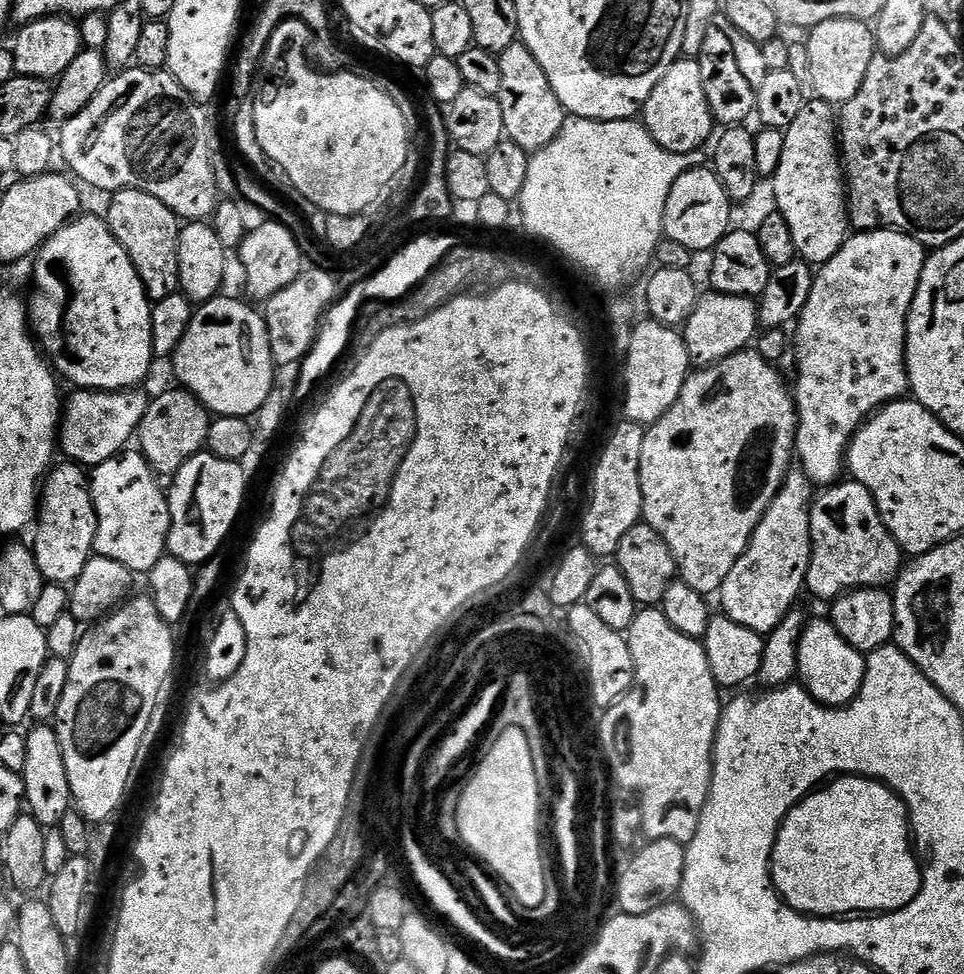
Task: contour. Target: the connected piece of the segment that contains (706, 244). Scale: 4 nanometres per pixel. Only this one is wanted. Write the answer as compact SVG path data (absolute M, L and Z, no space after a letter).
M708 166L692 168L674 182L670 198L666 198L664 215L664 236L679 242L694 254L711 253L712 249L724 236L727 236L732 224L734 201L727 196L722 182Z

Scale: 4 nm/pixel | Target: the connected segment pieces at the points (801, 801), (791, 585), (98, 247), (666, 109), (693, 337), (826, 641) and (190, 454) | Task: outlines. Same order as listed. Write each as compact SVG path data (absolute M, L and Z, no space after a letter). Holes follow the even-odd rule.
M828 772L828 776L820 776L816 784L808 784L788 808L784 808L784 816L776 820L776 832L772 832L772 848L768 848L768 888L772 888L772 896L776 896L776 904L784 904L792 916L800 916L800 920L808 920L808 924L872 924L872 920L884 920L887 916L900 916L900 912L908 912L912 904L912 896L918 890L918 876L914 880L914 870L908 870L912 874L904 876L904 866L910 866L910 858L906 854L906 844L904 844L904 810L900 802L890 796L884 788L890 780L884 780L884 776L872 776L872 772Z
M789 471L762 522L758 522L742 558L734 562L734 570L726 574L726 582L718 593L720 604L724 607L721 608L723 615L738 622L738 626L769 634L792 608L797 607L796 599L800 591L805 591L812 557L810 509L813 499L813 485L809 484L803 471Z
M85 214L77 215L75 218L69 220L68 223L63 224L60 227L60 229L58 229L58 231L56 231L56 233L54 233L53 236L50 237L49 240L40 248L39 252L35 253L34 259L35 259L36 265L34 266L34 270L32 271L32 279L30 281L30 287L32 287L32 297L29 295L26 300L26 303L28 305L28 322L30 325L30 331L31 331L33 337L35 337L35 339L38 341L38 347L39 347L40 351L47 354L50 357L50 363L51 363L53 369L55 369L55 371L57 373L59 373L59 375L61 377L63 377L63 379L65 376L65 378L68 379L70 383L76 384L76 385L72 385L72 386L75 386L77 389L95 390L98 392L123 392L125 390L132 390L132 389L135 389L137 386L143 385L140 383L142 383L143 380L147 378L148 371L150 371L152 368L152 360L154 361L154 353L152 350L152 306L153 306L153 301L148 299L148 295L146 294L146 290L142 286L142 278L138 278L138 270L134 270L134 262L130 262L130 254L126 254L126 250L118 242L118 238L114 238L114 234L109 230L107 219L100 217L100 220L99 220L99 218L96 216L84 216L84 215ZM56 296L60 300L69 300L68 309L66 309L65 312L61 314L60 321L58 321L57 324L56 324L55 318L52 317L52 311L54 311L56 308Z
M681 58L673 62L670 70L662 74L662 82L654 86L650 98L646 98L642 109L642 123L648 133L666 150L674 154L700 152L708 139L713 139L714 121L706 102L706 90L702 90L702 70L699 59Z
M711 290L705 292L705 296L703 293L697 299L690 318L682 325L682 335L686 342L688 357L692 359L693 365L709 368L711 364L719 364L726 357L733 356L736 352L743 352L751 345L748 343L755 338L756 332L758 333L760 314L757 301L751 296L731 296L730 294L722 294Z
M828 618L809 619L797 645L799 683L819 704L842 708L852 703L864 681L865 653L846 642Z
M179 391L164 392L161 396L151 397L146 414L134 437L138 451L144 455L146 462L160 478L176 476L185 462L205 451L208 442L208 409L191 392Z

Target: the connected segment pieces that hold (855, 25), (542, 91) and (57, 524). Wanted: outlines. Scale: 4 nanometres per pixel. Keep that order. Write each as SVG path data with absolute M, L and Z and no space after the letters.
M827 20L807 33L808 36L808 76L810 88L815 99L825 100L827 104L839 106L845 104L854 94L858 94L858 86L862 86L862 78L866 78L866 70L878 49L874 32L862 20Z
M522 42L506 46L498 55L502 66L502 90L498 90L496 99L502 106L504 135L530 154L542 150L554 142L558 130L562 130L566 119L562 102L558 102L558 94L554 94L546 70L538 66L538 58L534 58Z
M71 462L63 463L57 463L42 481L42 491L38 497L34 551L38 570L45 581L68 586L79 578L88 560L94 555L96 511L85 469Z

